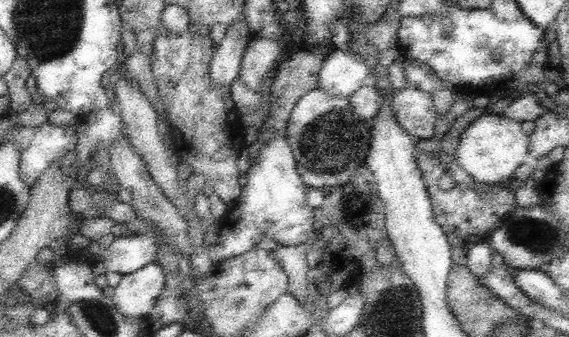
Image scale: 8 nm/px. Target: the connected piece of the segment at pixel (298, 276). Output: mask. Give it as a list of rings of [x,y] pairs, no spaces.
[[[314,234],[309,237],[309,240],[295,246],[281,245],[271,250],[275,253],[277,261],[281,263],[281,268],[287,273],[287,292],[295,295],[303,305],[310,305],[310,299],[306,293],[308,284],[306,272],[310,269],[307,263],[307,253],[315,240],[313,238]]]

